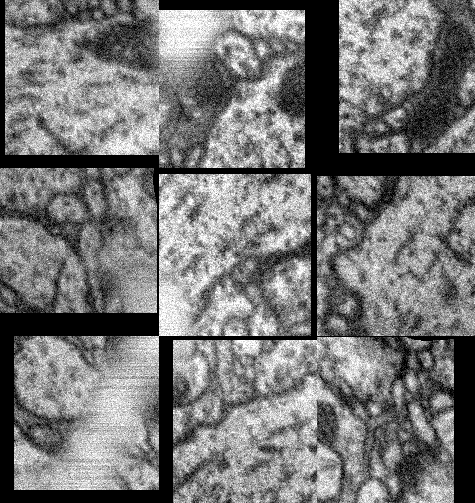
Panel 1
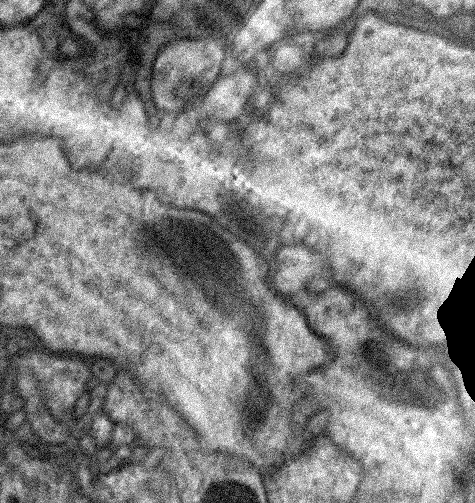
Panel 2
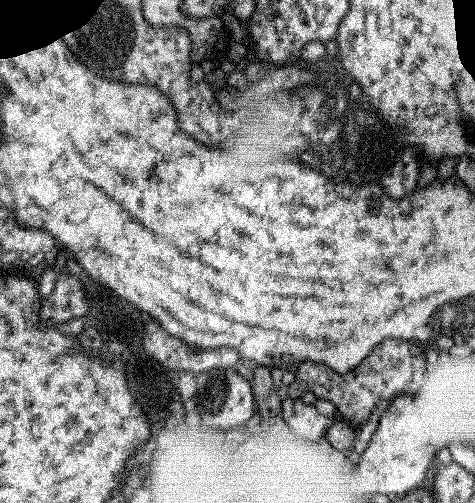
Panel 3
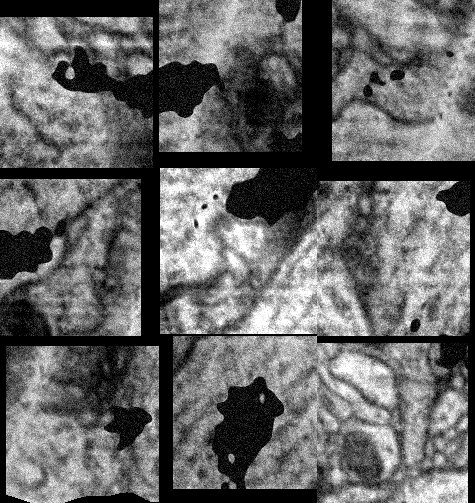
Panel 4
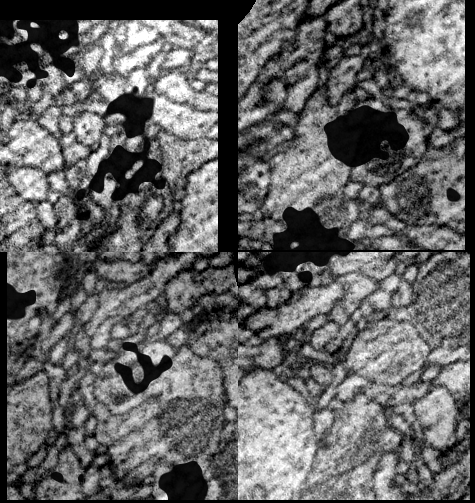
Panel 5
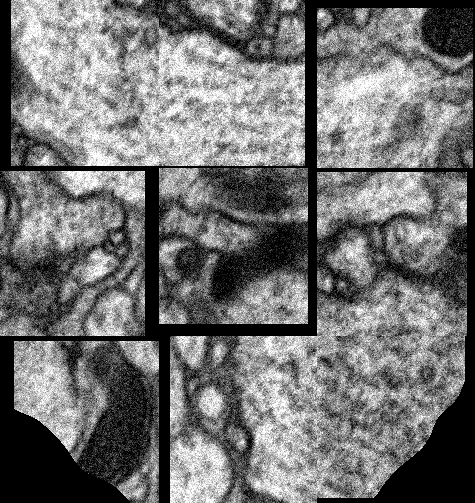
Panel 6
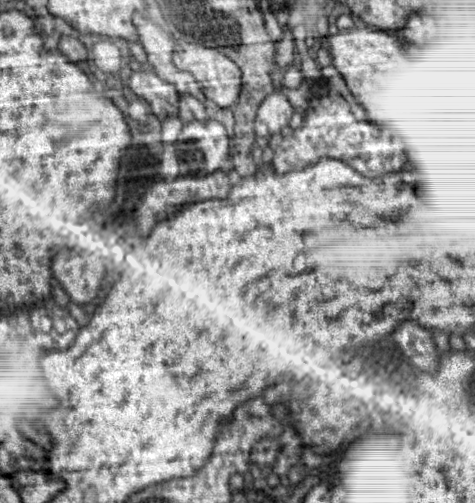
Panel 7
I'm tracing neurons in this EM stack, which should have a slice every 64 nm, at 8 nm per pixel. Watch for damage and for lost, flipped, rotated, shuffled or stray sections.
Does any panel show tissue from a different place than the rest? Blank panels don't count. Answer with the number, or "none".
5

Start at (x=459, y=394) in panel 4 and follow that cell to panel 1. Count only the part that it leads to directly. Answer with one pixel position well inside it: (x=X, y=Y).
(x=372, y=502)

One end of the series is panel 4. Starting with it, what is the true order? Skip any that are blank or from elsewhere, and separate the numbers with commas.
4, 3, 7, 1, 6, 2

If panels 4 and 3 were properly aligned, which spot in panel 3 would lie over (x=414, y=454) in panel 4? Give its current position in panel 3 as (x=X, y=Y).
(x=265, y=387)

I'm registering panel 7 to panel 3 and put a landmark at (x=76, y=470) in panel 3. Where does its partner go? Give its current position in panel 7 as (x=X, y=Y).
(x=44, y=96)

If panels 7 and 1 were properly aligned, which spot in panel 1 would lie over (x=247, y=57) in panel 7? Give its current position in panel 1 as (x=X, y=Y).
(x=343, y=444)

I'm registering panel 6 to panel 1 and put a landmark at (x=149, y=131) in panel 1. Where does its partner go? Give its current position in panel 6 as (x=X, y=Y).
(x=47, y=0)

